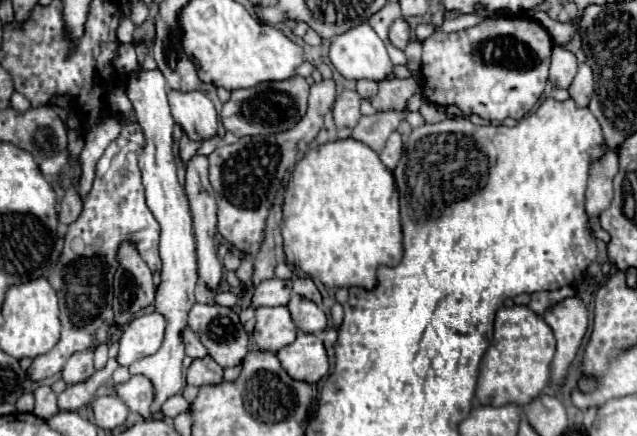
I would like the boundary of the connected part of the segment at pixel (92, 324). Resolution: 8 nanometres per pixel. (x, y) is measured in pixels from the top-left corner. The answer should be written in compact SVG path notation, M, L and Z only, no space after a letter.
M138 123L126 125L118 139L110 143L96 165L96 179L92 191L84 201L84 211L68 227L64 237L64 251L56 265L56 273L50 277L52 287L60 299L60 323L62 335L58 345L50 353L32 359L28 369L30 381L42 381L62 371L64 363L74 351L96 347L106 341L106 329L112 325L112 275L116 269L116 249L124 239L132 239L142 253L142 259L152 271L160 271L158 235L160 227L144 201L144 187L140 181L138 153L142 151L142 129Z

